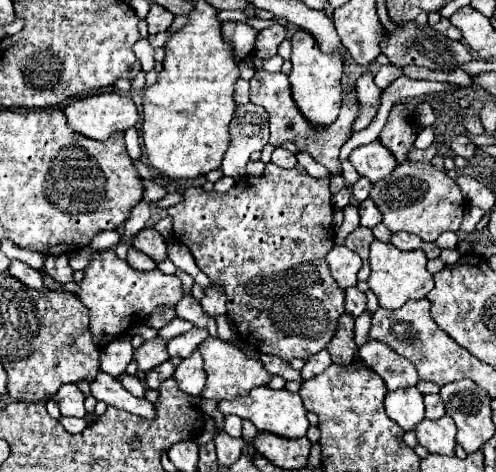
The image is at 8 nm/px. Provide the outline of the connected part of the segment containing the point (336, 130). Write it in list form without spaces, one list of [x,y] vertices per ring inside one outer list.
[[[264,70],[256,72],[254,78],[250,80],[250,102],[262,106],[268,112],[268,116],[270,116],[270,144],[272,146],[280,146],[282,142],[290,140],[290,142],[294,142],[298,146],[298,152],[308,152],[316,162],[326,166],[332,176],[342,174],[340,158],[338,158],[340,148],[352,136],[352,124],[354,124],[354,120],[358,116],[358,108],[360,108],[354,90],[344,94],[344,104],[340,108],[340,116],[328,128],[314,128],[312,124],[308,124],[308,120],[302,118],[300,110],[296,108],[296,104],[292,100],[288,76],[282,74],[282,72],[276,72],[276,74],[264,72]]]

